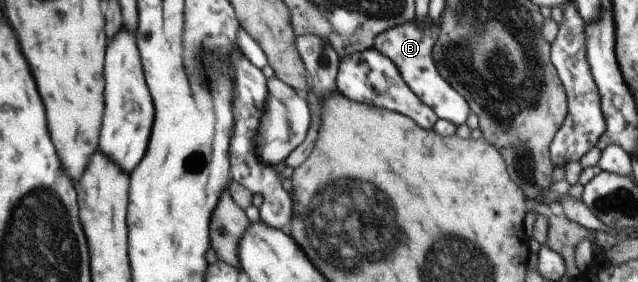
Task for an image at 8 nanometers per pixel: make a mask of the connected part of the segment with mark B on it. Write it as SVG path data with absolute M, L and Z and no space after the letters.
M427 16L424 18L424 24L421 28L415 24L415 20L383 30L374 39L373 49L382 52L387 59L390 59L402 79L410 87L416 96L424 104L431 107L436 113L437 118L451 122L454 126L465 124L465 119L469 117L469 107L467 102L460 96L440 75L437 73L434 61L432 60L431 50L438 33L440 17L435 25L427 22Z

